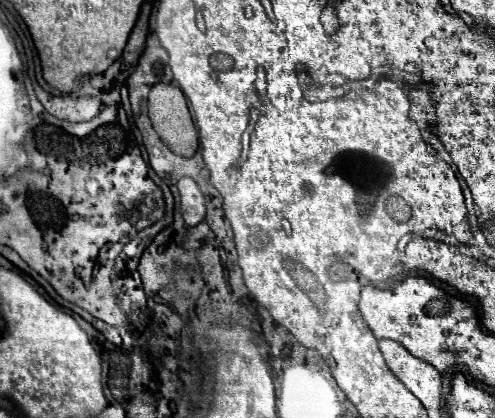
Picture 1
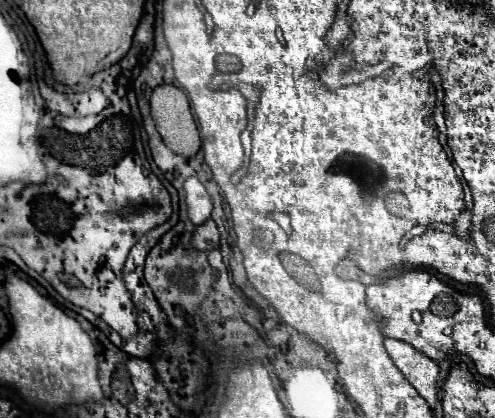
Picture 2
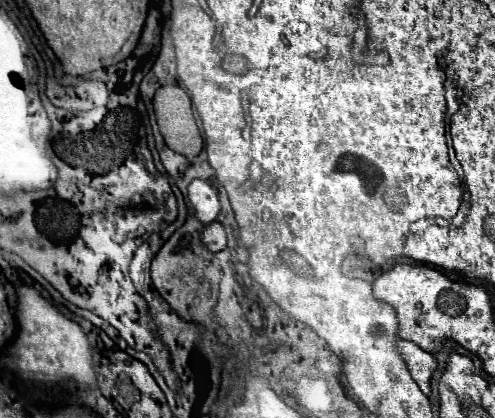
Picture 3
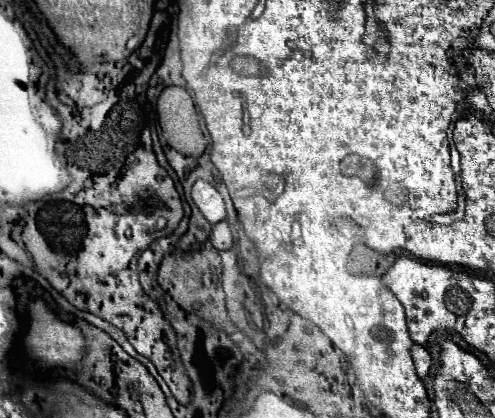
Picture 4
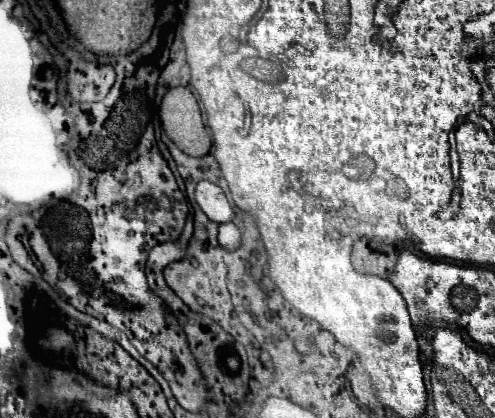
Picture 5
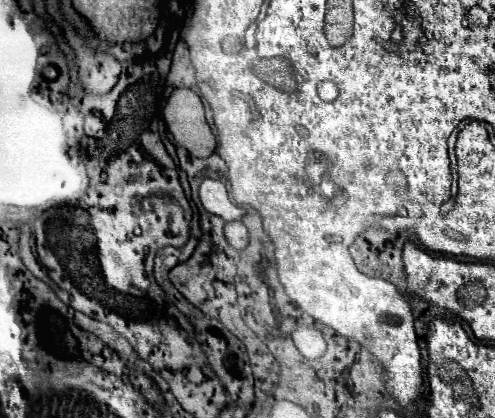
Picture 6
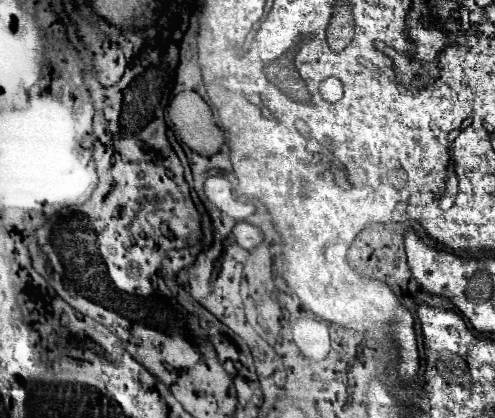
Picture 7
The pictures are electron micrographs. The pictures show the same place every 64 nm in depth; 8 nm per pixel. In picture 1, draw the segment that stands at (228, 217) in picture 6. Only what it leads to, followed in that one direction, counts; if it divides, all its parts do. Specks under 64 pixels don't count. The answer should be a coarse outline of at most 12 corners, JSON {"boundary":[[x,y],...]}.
{"boundary":[[192,178],[178,180],[180,212],[186,226],[206,216],[204,194]]}

